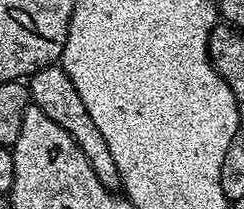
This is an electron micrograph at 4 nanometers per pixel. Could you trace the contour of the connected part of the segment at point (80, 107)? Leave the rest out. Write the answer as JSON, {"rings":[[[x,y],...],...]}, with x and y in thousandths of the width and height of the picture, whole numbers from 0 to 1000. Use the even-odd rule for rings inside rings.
{"rings":[[[221,301],[197,325],[131,349],[111,368],[107,397],[127,493],[156,526],[172,526],[172,545],[189,545],[189,565],[221,565],[221,584],[238,584],[254,603],[254,622],[270,622],[270,641],[287,641],[287,660],[303,660],[303,679],[320,679],[320,718],[336,718],[336,737],[352,737],[352,756],[369,775],[385,833],[402,833],[402,861],[418,871],[418,890],[463,909],[488,904],[484,789],[471,785],[467,751],[451,737],[451,699],[434,699],[434,660],[418,660],[402,603],[385,603],[385,584],[369,569],[369,545],[336,488],[320,431],[303,431],[303,392],[287,392],[287,354],[270,354],[270,335],[242,301]]]}

